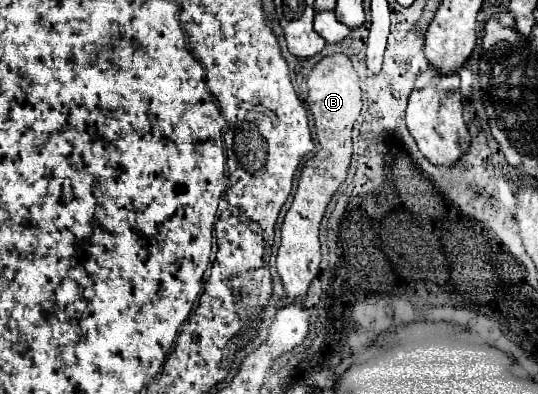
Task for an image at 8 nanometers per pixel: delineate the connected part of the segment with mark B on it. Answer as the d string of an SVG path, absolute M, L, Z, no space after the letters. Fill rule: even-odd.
M333 54L313 66L309 80L307 106L315 120L319 152L305 164L293 204L281 226L281 246L277 270L285 286L285 302L301 302L311 280L319 274L319 224L335 190L345 182L351 162L351 130L361 112L361 88L357 72L345 54Z

